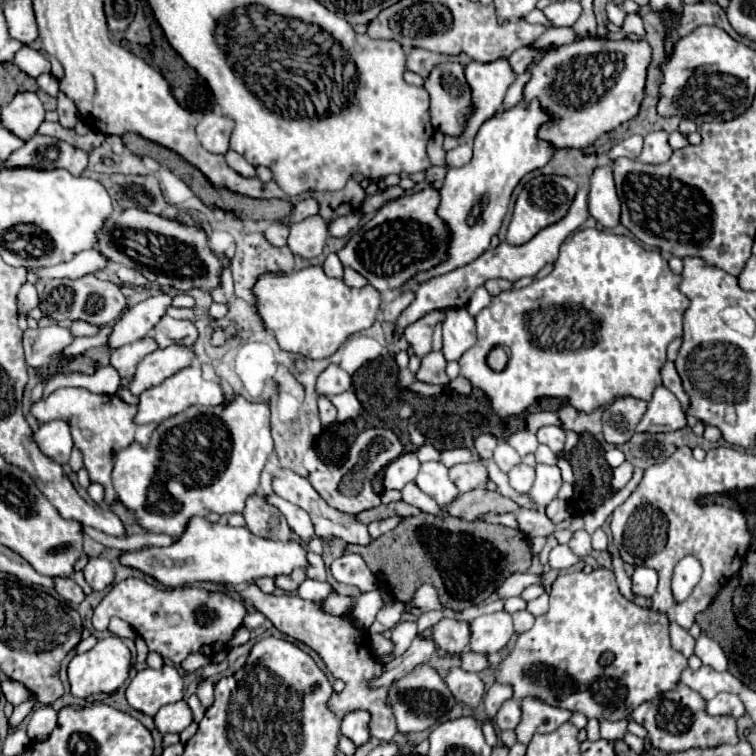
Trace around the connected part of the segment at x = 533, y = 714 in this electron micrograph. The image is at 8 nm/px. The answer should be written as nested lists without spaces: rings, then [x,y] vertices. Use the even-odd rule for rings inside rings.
[[[536,698],[522,700],[522,722],[516,728],[518,742],[528,744],[534,734],[550,734],[572,718],[572,712],[554,708]]]

